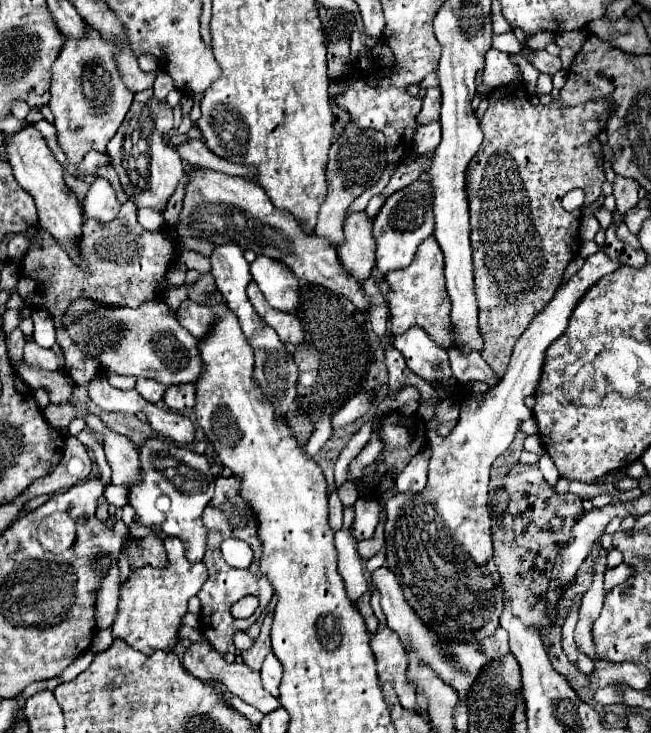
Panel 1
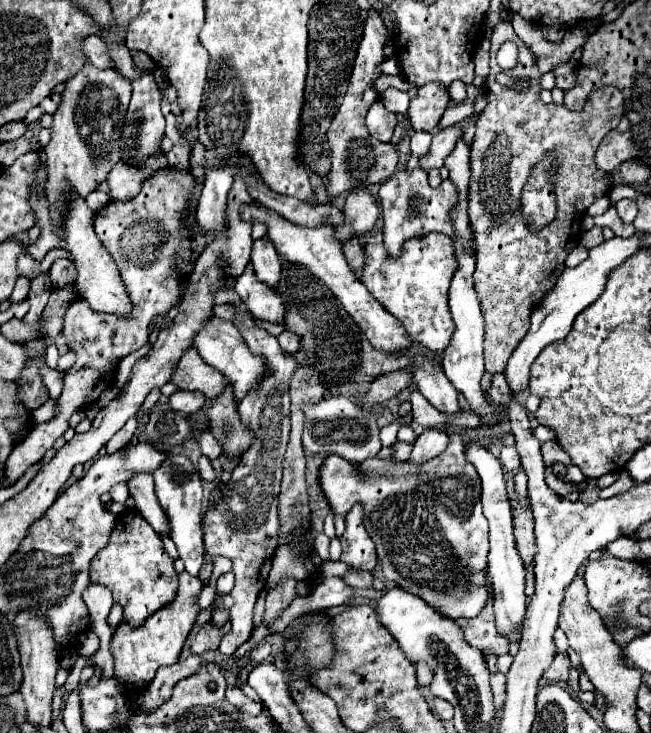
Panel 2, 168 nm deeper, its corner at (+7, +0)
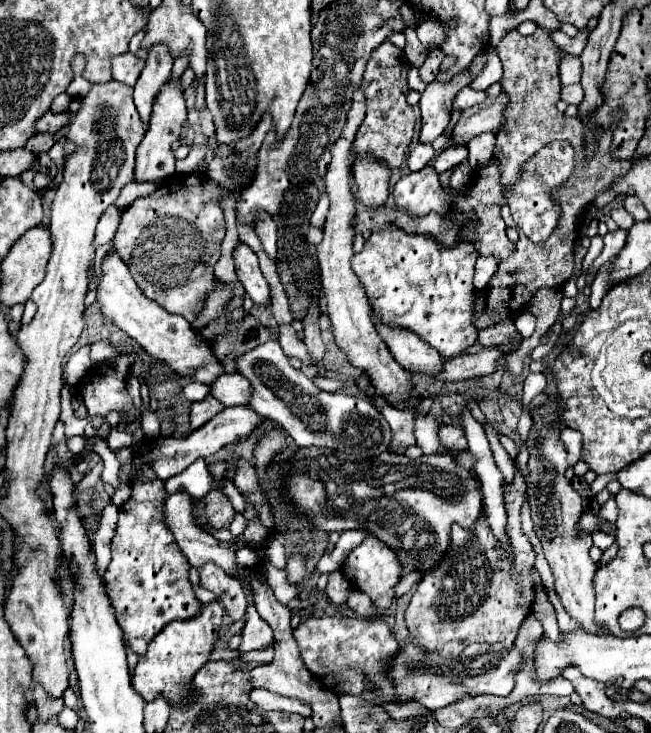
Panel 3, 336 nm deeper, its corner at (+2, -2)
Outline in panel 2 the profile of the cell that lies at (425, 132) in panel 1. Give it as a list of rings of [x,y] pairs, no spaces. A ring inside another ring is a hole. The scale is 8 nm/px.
[[[414,131],[412,137],[410,137],[410,153],[416,155],[416,157],[422,157],[424,153],[428,153],[430,141],[432,141],[432,133]]]

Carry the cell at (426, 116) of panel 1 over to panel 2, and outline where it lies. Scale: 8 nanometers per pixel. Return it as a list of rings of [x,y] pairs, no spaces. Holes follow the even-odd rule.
[[[428,83],[418,89],[416,97],[410,101],[408,117],[416,131],[432,131],[450,103],[448,91],[440,83]]]

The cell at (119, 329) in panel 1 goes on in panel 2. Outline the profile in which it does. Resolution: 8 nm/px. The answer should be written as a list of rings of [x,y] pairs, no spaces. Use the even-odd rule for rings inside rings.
[[[194,347],[186,349],[170,377],[178,389],[186,391],[202,391],[206,397],[216,397],[226,387],[226,377],[216,371],[212,365],[204,363],[204,359],[196,353]]]

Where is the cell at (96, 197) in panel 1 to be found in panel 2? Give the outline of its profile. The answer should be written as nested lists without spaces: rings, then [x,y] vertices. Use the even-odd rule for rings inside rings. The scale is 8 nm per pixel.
[[[164,153],[160,155],[160,165],[152,165],[152,161],[148,161],[148,169],[136,169],[136,167],[118,163],[106,177],[106,183],[110,187],[108,189],[110,201],[130,201],[132,197],[136,197],[144,179],[148,179],[160,167],[166,167]]]

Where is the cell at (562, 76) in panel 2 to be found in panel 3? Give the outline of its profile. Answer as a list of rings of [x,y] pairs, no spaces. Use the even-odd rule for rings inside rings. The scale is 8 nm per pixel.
[[[575,83],[575,85],[567,85],[567,87],[563,87],[563,89],[561,89],[561,99],[563,99],[565,103],[579,105],[581,99],[583,99],[583,89],[581,89],[581,85]]]

